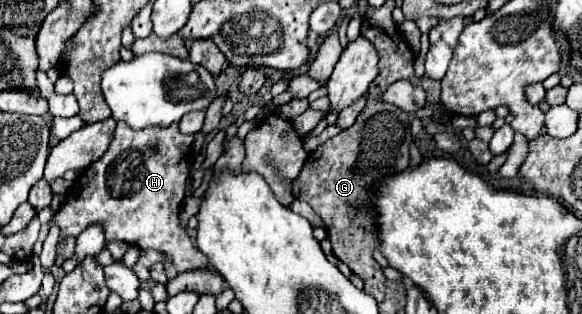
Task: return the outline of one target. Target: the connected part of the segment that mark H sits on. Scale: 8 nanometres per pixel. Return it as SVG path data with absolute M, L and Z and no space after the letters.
M116 125L104 157L76 179L74 187L68 191L64 207L54 215L54 221L60 227L60 237L76 237L86 227L102 223L106 243L124 241L140 249L156 249L164 253L168 257L168 279L174 279L188 269L208 267L206 255L200 253L180 225L180 205L190 175L190 143L192 135L182 135L178 125L140 131L128 129L128 125Z

